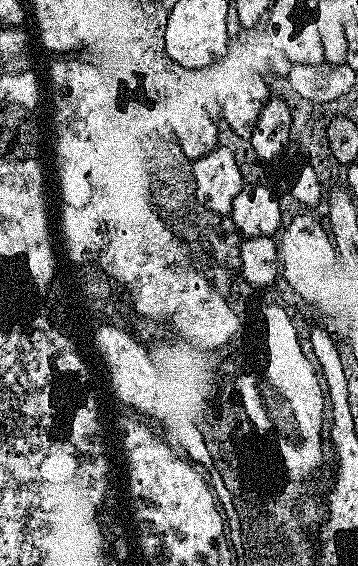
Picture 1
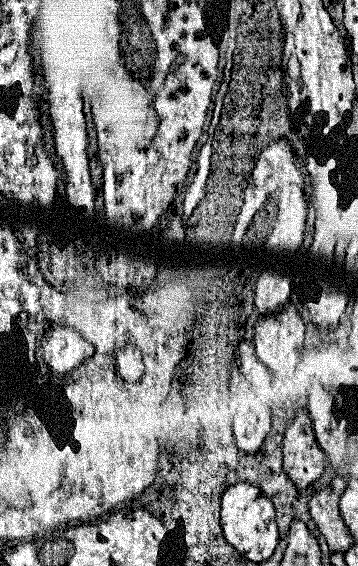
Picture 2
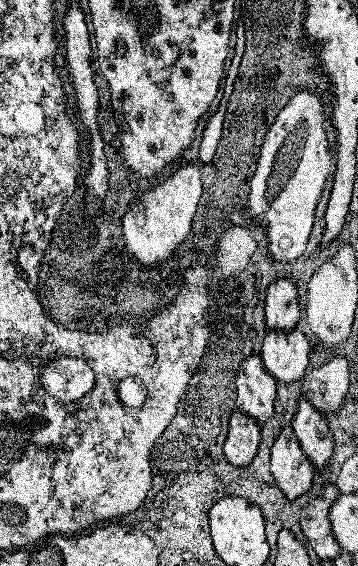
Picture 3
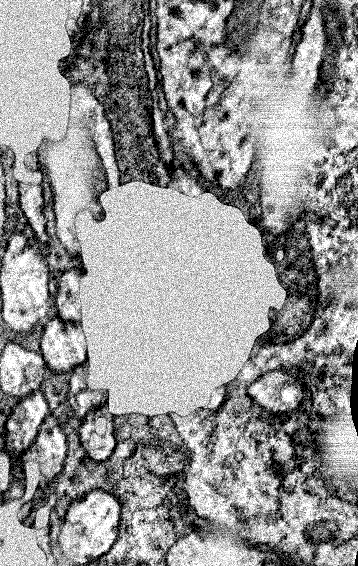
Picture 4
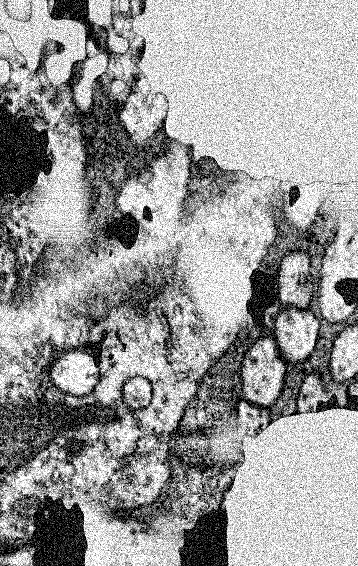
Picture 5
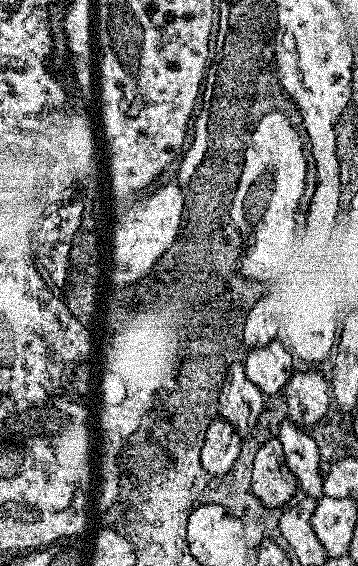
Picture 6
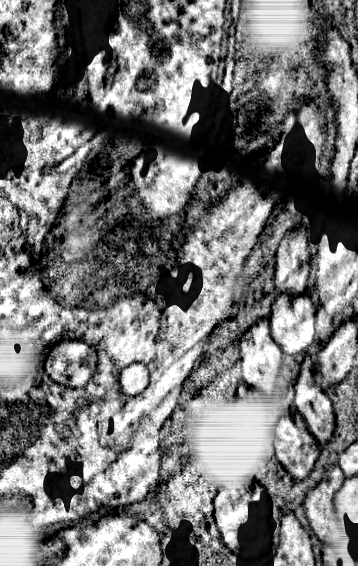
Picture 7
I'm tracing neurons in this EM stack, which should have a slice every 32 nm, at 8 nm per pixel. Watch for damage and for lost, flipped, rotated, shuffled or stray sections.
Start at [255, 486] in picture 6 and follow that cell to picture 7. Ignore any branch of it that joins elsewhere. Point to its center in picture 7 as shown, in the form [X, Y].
[295, 448]

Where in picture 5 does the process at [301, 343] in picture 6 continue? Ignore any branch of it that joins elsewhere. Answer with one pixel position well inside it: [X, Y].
[344, 269]

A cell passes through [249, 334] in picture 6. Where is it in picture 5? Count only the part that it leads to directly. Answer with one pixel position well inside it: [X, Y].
[295, 276]

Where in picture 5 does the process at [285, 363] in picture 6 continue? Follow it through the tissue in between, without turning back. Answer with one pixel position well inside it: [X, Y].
[297, 332]

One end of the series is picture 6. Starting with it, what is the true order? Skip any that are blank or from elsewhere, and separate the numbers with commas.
6, 2, 4, 3, 1, 7, 5

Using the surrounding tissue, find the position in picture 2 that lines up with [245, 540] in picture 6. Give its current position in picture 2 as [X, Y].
[276, 524]

